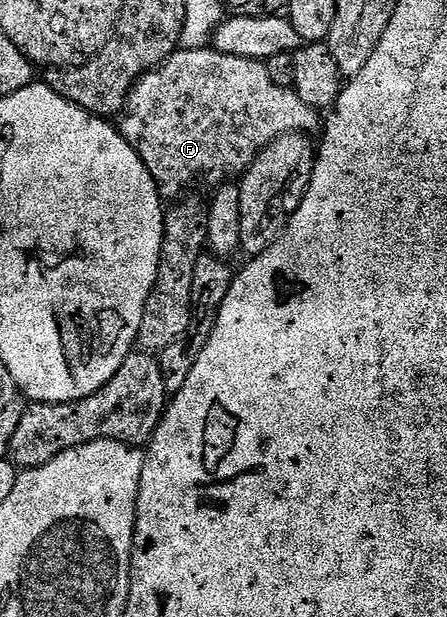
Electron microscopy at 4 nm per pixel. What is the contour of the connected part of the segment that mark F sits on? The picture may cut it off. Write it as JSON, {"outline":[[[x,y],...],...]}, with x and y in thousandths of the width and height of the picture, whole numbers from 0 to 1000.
{"outline":[[[479,76],[394,81],[362,105],[304,130],[286,152],[284,170],[262,206],[298,243],[324,263],[347,290],[358,319],[400,321],[434,292],[465,285],[499,295],[506,285],[532,287],[553,277],[613,227],[653,217],[696,217],[716,206],[707,177],[694,175],[660,151],[658,141],[631,143],[606,125],[584,97],[530,94],[521,88],[481,83]]]}

